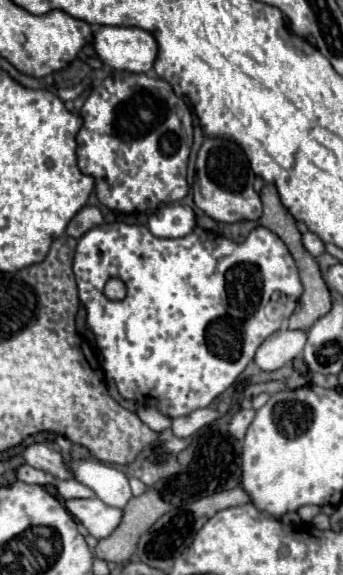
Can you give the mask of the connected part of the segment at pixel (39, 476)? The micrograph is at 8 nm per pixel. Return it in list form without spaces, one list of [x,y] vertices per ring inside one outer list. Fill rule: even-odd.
[[[24,464],[16,470],[16,476],[18,476],[18,480],[22,480],[26,484],[42,484],[44,486],[44,484],[52,484],[54,482],[52,474],[48,474],[44,470],[36,470],[32,466],[24,466]]]

